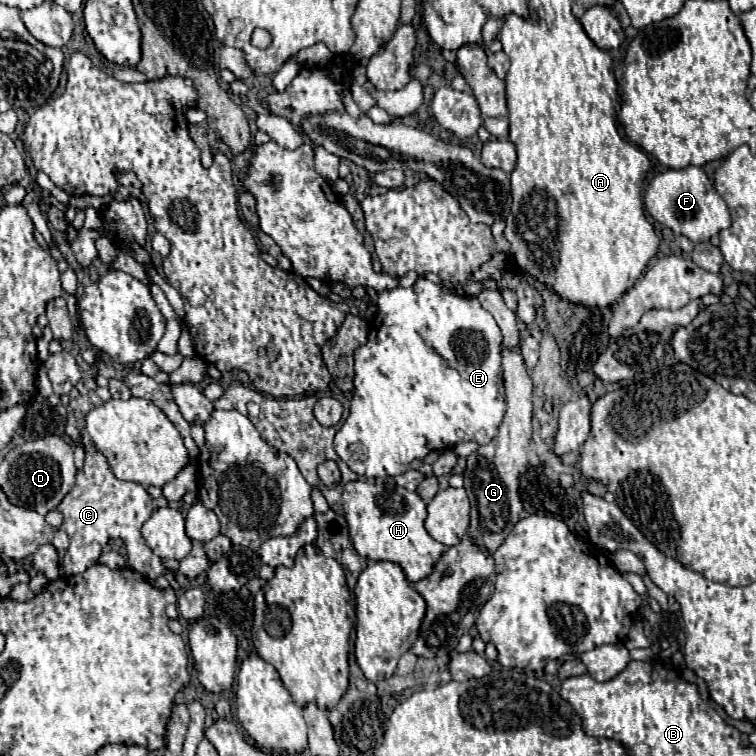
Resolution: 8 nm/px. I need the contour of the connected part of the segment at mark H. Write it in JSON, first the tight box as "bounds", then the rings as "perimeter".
{"bounds":[342,480,448,584],"perimeter":[[[356,480],[346,484],[342,502],[356,552],[370,560],[388,560],[400,564],[406,578],[414,584],[428,578],[434,564],[448,550],[442,542],[434,540],[426,532],[426,504],[416,492],[396,484],[368,484]]]}

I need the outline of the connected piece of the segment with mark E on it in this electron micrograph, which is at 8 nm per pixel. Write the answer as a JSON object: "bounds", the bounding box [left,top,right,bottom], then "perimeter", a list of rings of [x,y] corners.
{"bounds":[334,278,506,478],"perimeter":[[[418,278],[416,284],[410,286],[410,288],[398,286],[394,290],[382,292],[378,296],[376,306],[378,306],[378,312],[370,320],[368,340],[366,340],[366,344],[362,344],[354,352],[354,372],[356,372],[354,374],[354,396],[352,396],[352,402],[350,402],[350,414],[348,414],[346,422],[342,424],[342,428],[336,432],[336,438],[334,438],[336,454],[358,476],[386,478],[386,476],[404,474],[412,468],[420,468],[424,456],[432,450],[448,450],[450,446],[454,446],[458,442],[468,442],[468,440],[474,440],[478,444],[488,444],[498,434],[498,426],[500,426],[500,422],[504,418],[504,412],[506,412],[504,380],[502,368],[500,368],[500,362],[502,362],[502,332],[500,332],[496,320],[492,318],[492,314],[482,308],[477,297],[454,296],[454,294],[446,292],[444,288],[440,288],[438,284],[434,284],[426,278]]]}

